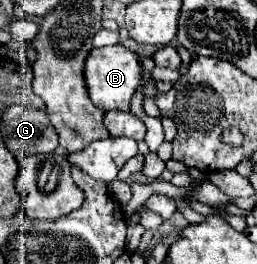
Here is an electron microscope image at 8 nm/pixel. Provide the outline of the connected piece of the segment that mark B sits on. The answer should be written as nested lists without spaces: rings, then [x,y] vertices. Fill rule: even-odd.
[[[108,45],[108,47],[92,47],[92,53],[88,53],[88,61],[84,61],[84,81],[88,89],[90,101],[102,109],[118,109],[118,111],[130,111],[130,99],[136,93],[140,85],[140,65],[136,53],[122,45]]]

